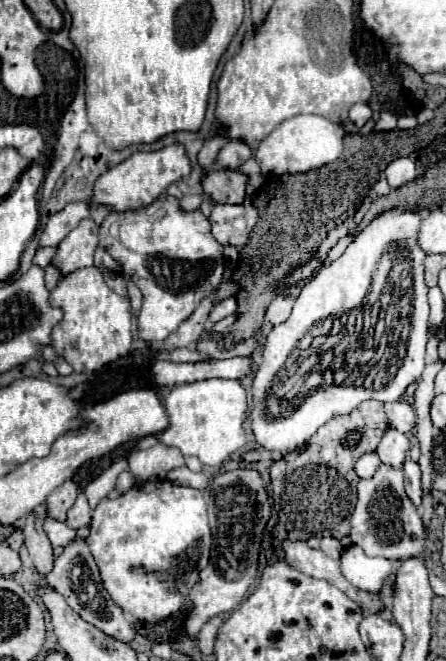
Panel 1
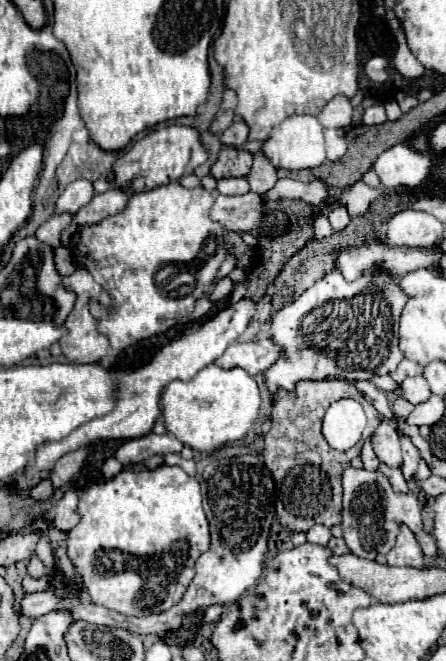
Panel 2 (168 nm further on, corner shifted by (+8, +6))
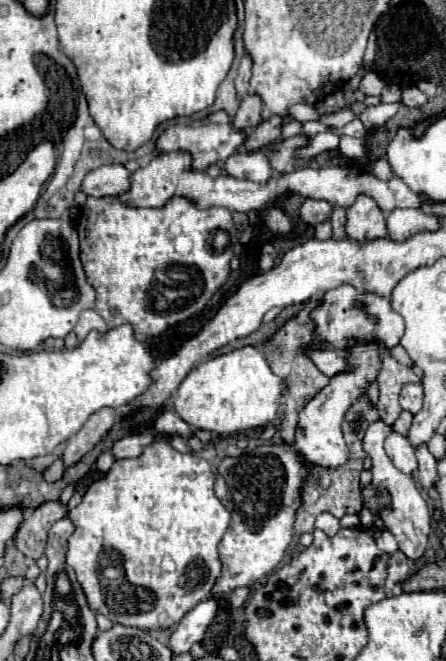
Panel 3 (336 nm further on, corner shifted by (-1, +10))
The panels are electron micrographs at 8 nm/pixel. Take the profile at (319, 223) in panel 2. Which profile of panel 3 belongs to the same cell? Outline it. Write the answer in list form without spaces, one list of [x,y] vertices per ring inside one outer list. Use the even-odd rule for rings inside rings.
[[[306,198],[302,208],[300,208],[300,218],[306,222],[306,224],[320,224],[324,222],[328,216],[332,214],[332,206],[326,202],[326,200],[312,200],[312,198]]]

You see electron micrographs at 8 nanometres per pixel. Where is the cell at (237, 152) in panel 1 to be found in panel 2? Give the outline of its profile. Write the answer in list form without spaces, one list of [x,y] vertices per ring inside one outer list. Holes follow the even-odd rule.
[[[235,118],[235,122],[221,134],[221,144],[231,146],[231,148],[241,148],[247,142],[247,124],[241,118]]]

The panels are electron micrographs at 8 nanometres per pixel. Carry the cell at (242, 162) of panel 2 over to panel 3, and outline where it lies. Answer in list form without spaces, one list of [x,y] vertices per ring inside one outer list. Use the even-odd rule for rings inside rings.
[[[276,114],[270,116],[268,120],[260,122],[254,130],[248,132],[248,140],[246,140],[244,148],[246,150],[258,150],[258,148],[264,148],[270,142],[276,142],[280,138],[280,134],[282,134],[280,124],[284,126],[284,122],[280,120],[280,116],[276,116]]]

